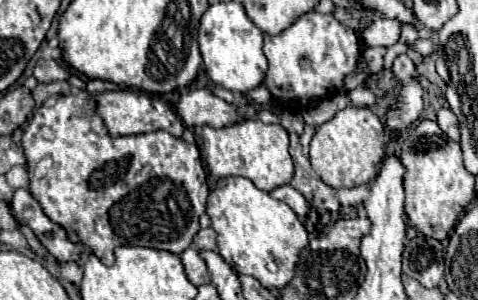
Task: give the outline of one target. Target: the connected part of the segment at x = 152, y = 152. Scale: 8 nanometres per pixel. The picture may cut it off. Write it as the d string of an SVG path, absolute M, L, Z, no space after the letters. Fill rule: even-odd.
M72 91L68 95L52 95L48 97L40 107L34 109L34 115L30 117L24 135L22 135L22 149L24 149L24 157L26 157L26 165L28 165L28 191L30 195L40 203L42 211L46 213L46 217L50 217L50 221L62 225L66 229L66 235L72 243L82 243L90 253L94 253L96 257L100 257L100 261L104 265L112 265L114 263L114 249L120 245L128 245L128 247L150 247L150 249L160 249L160 251L170 251L174 255L180 255L184 249L190 247L192 237L198 233L200 225L198 225L198 217L200 213L206 211L206 197L208 197L208 185L206 185L206 171L200 159L200 151L198 147L192 143L186 143L184 139L172 137L166 131L154 131L154 133L144 133L144 135L128 135L128 137L112 137L106 129L106 125L102 123L102 119L96 113L96 95L88 93L88 91ZM50 157L50 167L48 169L40 169L40 161Z

